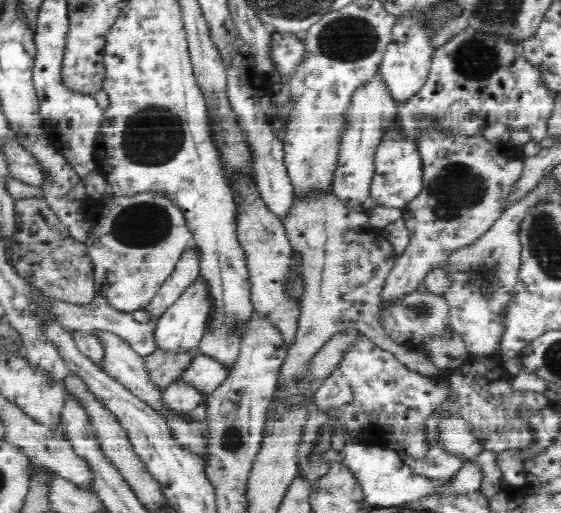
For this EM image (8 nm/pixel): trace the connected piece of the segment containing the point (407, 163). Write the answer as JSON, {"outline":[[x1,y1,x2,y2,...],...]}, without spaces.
{"outline":[[392,127,386,132,382,143,375,153,376,176,374,176,371,194,379,205,397,207,401,210,408,207,411,201,420,195,423,188,424,162,416,143,404,140,398,134,392,134]]}

